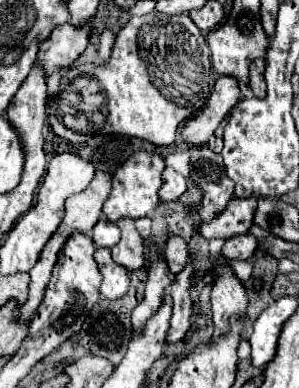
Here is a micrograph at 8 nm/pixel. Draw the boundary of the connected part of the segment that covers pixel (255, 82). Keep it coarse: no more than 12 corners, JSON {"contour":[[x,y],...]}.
{"contour":[[265,61],[251,63],[249,89],[255,97],[265,95]]}

